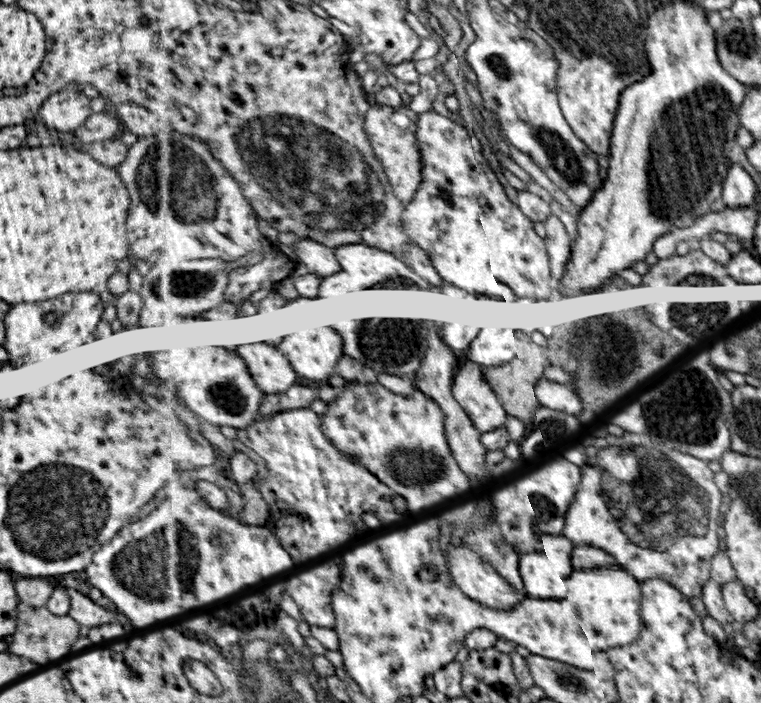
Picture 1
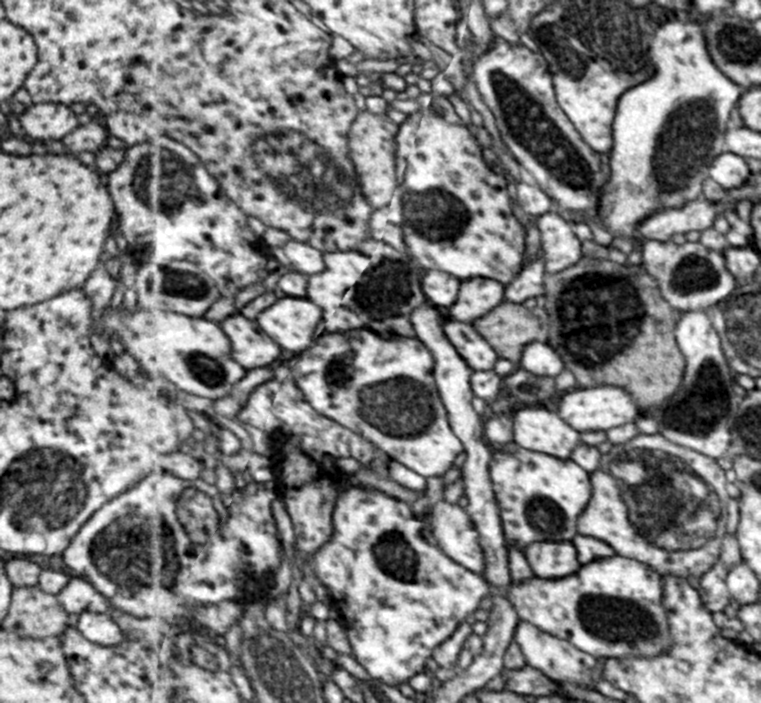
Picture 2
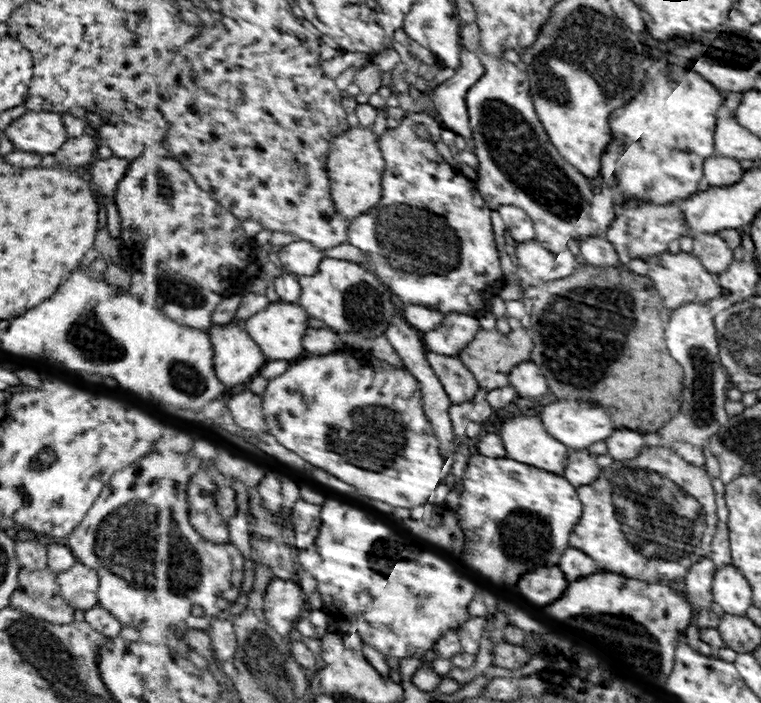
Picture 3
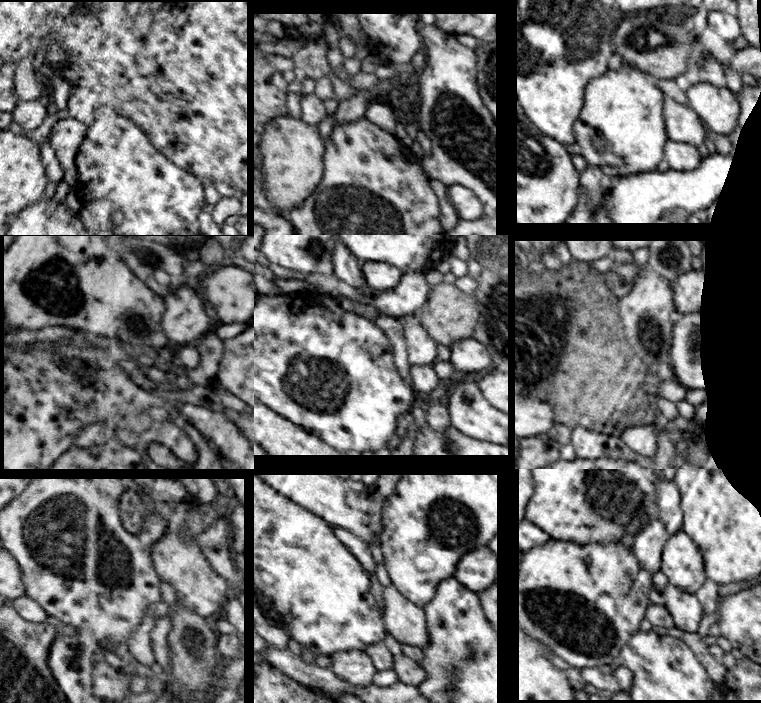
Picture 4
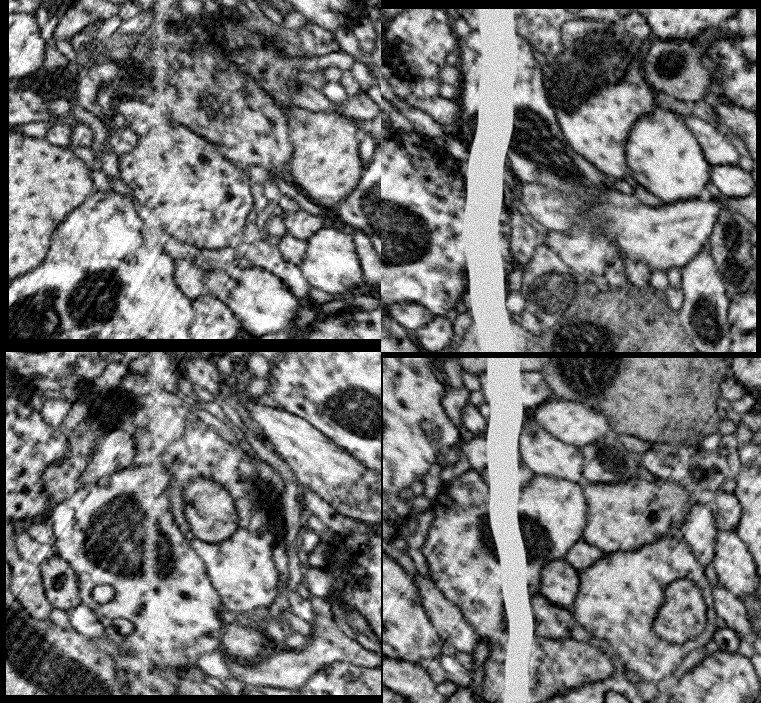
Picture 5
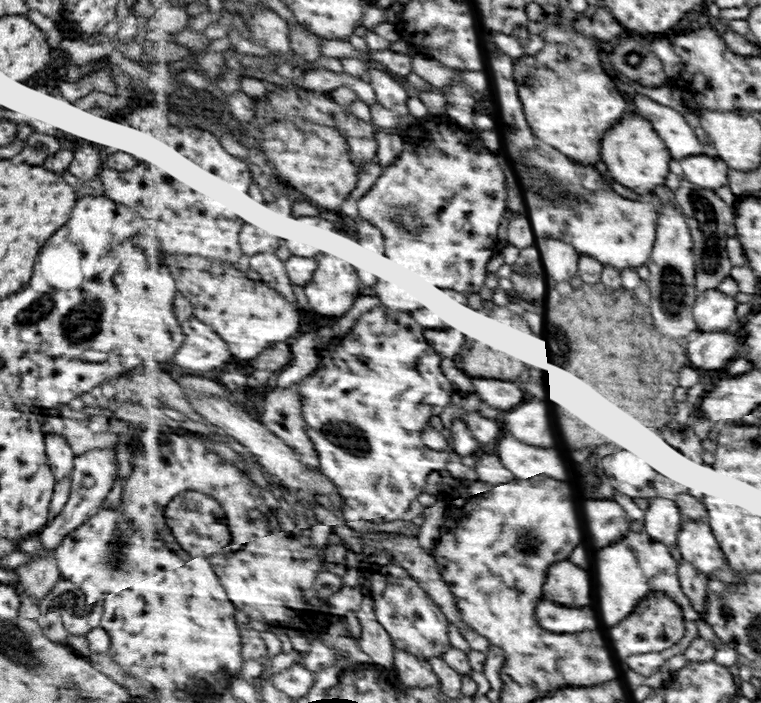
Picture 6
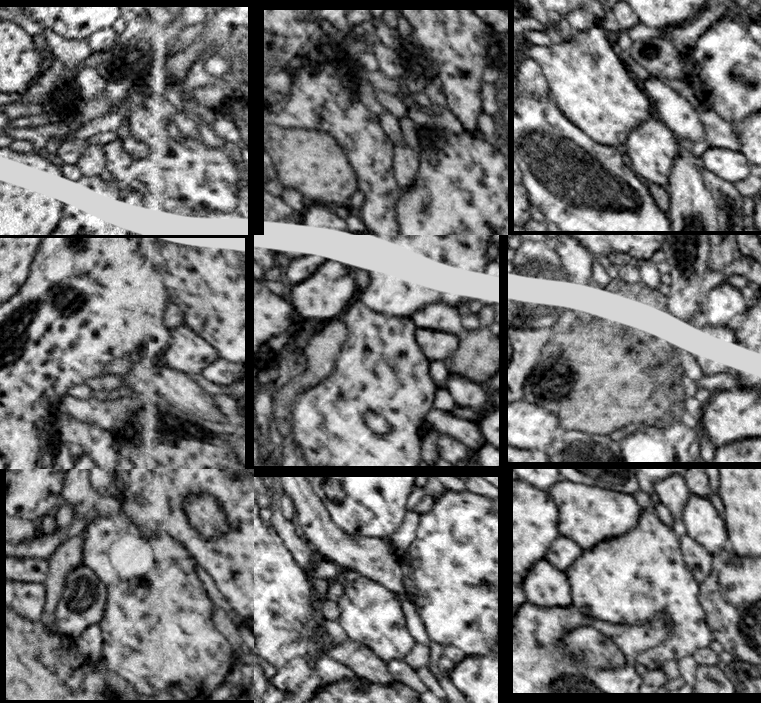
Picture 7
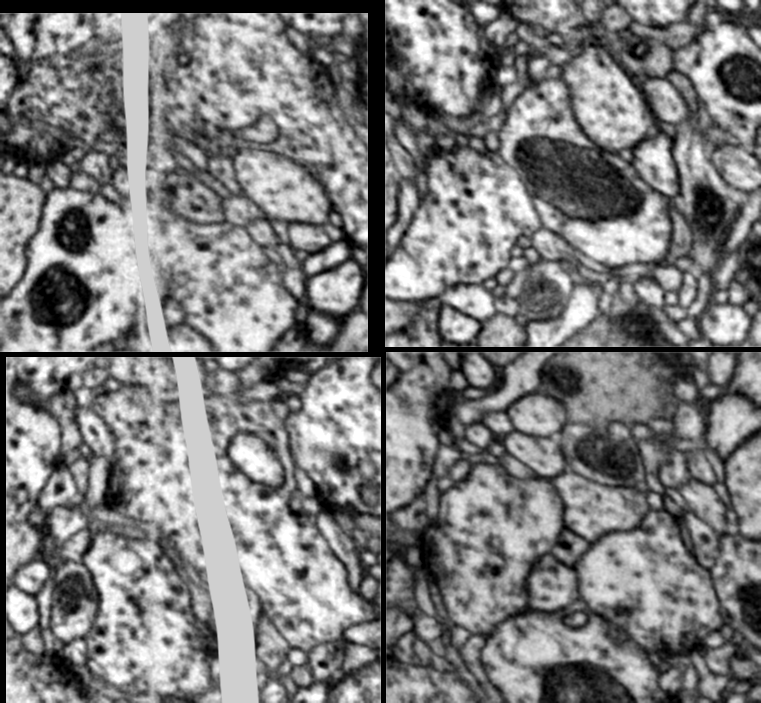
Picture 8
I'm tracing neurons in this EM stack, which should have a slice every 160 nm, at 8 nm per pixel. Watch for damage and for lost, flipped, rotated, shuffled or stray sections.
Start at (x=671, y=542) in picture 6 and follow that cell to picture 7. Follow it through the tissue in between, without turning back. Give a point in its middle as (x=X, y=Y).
(x=674, y=493)

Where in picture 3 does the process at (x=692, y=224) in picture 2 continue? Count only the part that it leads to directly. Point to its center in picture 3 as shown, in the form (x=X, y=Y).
(x=644, y=230)

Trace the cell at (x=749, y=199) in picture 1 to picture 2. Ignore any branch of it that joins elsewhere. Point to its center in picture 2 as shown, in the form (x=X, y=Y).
(x=731, y=171)

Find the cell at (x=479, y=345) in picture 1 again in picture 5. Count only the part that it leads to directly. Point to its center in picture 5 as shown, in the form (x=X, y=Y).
(x=439, y=336)

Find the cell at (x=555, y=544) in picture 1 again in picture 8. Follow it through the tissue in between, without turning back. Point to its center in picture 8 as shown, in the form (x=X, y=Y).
(x=554, y=587)

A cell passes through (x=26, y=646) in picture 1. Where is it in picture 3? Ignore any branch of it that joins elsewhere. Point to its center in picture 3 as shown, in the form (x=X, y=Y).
(x=37, y=592)

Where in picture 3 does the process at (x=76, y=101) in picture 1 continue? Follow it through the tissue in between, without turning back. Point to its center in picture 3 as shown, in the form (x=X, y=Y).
(x=42, y=133)

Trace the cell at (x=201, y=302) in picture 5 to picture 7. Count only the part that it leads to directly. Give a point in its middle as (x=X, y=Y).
(x=190, y=353)

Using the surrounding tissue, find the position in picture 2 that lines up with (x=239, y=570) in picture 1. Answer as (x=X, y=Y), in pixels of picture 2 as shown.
(x=231, y=520)

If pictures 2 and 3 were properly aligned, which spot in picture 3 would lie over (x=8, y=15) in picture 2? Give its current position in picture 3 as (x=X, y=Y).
(x=3, y=23)

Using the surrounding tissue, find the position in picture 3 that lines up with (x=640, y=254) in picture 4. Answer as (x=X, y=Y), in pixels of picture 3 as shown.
(x=684, y=256)

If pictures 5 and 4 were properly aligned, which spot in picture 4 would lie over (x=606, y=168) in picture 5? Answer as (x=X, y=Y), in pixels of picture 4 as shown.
(x=559, y=138)

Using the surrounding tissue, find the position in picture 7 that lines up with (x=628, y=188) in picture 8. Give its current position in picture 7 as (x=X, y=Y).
(x=619, y=181)

